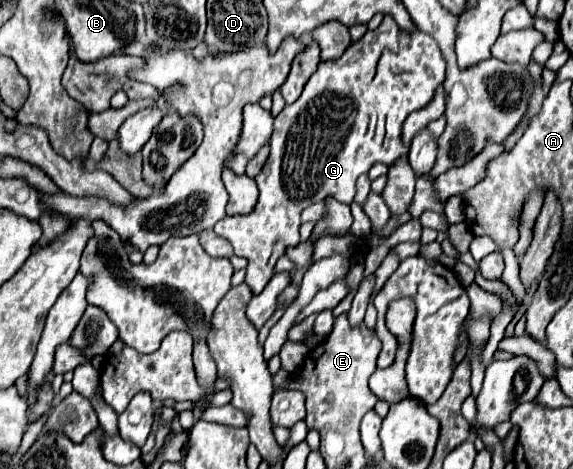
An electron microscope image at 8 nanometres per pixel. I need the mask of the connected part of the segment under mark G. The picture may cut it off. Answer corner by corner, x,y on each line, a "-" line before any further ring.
386,16
378,30
366,32
360,42
350,44
342,58
334,62
322,62
306,82
302,96
294,104
284,106
284,110
274,118
270,156
256,176
260,190
256,208
248,216
224,216
214,226
214,232
232,244
234,254
248,260
244,282
248,284
252,296
258,296
266,288
276,272
278,258
284,256
290,246
300,242
298,230
304,208
326,196
332,196
340,202
352,202
356,192
354,184
360,174
368,172
374,162
392,166
396,160
408,154
408,146
402,142
402,122
410,112
424,108
432,100
436,86
444,82
446,64
440,56
438,44
430,36
424,34
420,38
412,38
408,48
402,48
398,40
400,28
390,16

